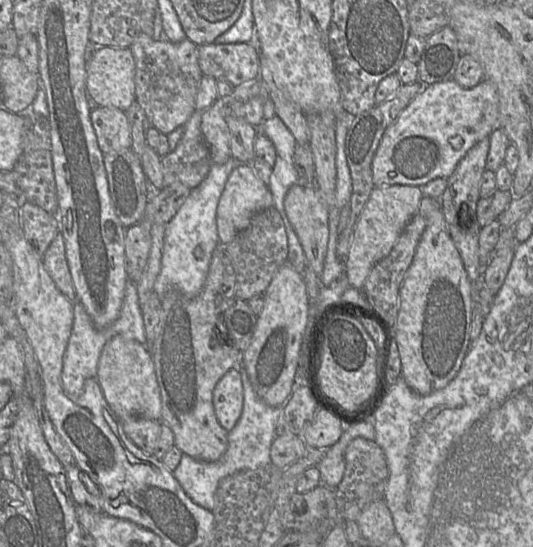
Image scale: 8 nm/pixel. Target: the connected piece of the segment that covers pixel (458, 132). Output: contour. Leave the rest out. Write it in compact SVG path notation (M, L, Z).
M453 79L424 85L385 130L372 161L372 180L375 187L391 185L422 186L436 178L449 178L460 160L476 143L490 136L498 126L499 96L496 86L483 79L473 88L465 89Z

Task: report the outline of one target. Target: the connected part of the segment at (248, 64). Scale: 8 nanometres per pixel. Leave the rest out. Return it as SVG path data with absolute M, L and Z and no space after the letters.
M211 43L198 46L198 64L203 75L224 80L233 87L259 78L259 54L251 43Z

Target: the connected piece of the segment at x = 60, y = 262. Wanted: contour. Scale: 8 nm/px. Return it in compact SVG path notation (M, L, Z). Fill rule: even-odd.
M59 231L43 255L43 264L57 289L69 300L77 301L68 266L63 235Z

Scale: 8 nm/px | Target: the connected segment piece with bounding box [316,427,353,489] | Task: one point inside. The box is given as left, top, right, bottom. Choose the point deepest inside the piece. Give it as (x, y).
(332, 466)

